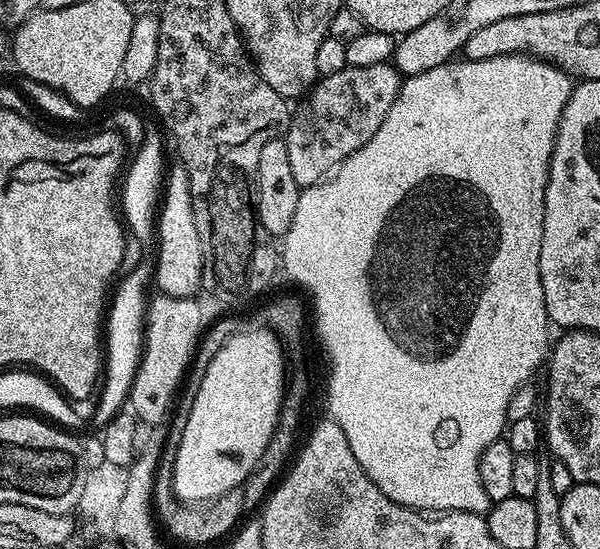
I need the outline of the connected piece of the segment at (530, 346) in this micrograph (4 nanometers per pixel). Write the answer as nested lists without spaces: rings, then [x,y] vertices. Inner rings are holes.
[[[526,54],[494,56],[484,60],[460,59],[458,62],[448,62],[437,66],[425,74],[406,77],[400,83],[397,98],[393,102],[393,106],[389,106],[389,114],[385,114],[385,122],[381,122],[377,134],[373,134],[373,138],[369,138],[369,142],[365,142],[365,146],[361,146],[361,150],[357,150],[349,159],[344,160],[330,178],[316,184],[313,188],[302,189],[299,193],[297,214],[293,214],[293,222],[289,226],[287,235],[282,237],[284,242],[283,256],[289,260],[290,274],[295,280],[294,283],[303,288],[308,288],[311,291],[311,300],[315,303],[313,328],[314,331],[315,328],[319,331],[319,340],[323,343],[328,358],[331,359],[331,377],[327,380],[327,408],[331,412],[328,413],[330,419],[339,424],[341,430],[345,430],[345,438],[349,438],[349,450],[353,450],[353,458],[357,458],[361,470],[365,470],[365,474],[369,474],[371,481],[389,499],[401,506],[414,508],[428,514],[438,514],[440,512],[478,512],[483,514],[492,505],[490,498],[485,494],[485,486],[481,484],[481,470],[479,469],[481,454],[485,454],[485,446],[489,446],[504,435],[509,424],[507,419],[509,400],[513,398],[513,394],[522,384],[528,383],[532,379],[531,375],[542,364],[544,367],[549,356],[549,345],[553,340],[553,336],[547,333],[549,321],[545,310],[545,294],[541,290],[541,274],[539,273],[541,234],[545,226],[545,186],[549,178],[549,166],[551,165],[551,155],[555,145],[555,135],[557,134],[559,119],[565,110],[565,102],[569,102],[571,97],[572,87],[572,77],[563,72],[562,69],[556,68],[554,64],[549,64],[545,60],[536,60],[535,57]]]

